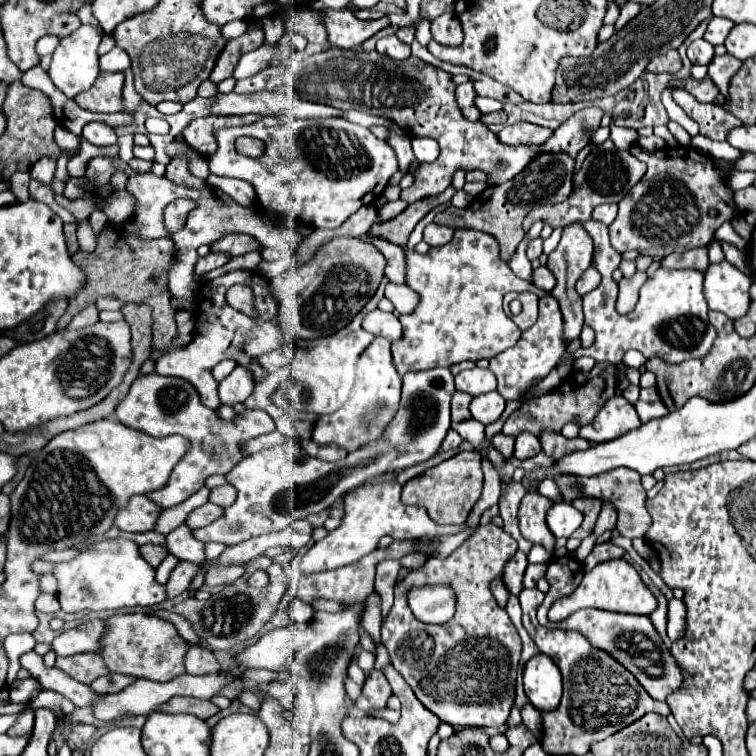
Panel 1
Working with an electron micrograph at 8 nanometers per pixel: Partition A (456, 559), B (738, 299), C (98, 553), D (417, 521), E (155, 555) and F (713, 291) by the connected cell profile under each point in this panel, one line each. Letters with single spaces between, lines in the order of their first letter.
A
B F
C
D
E

